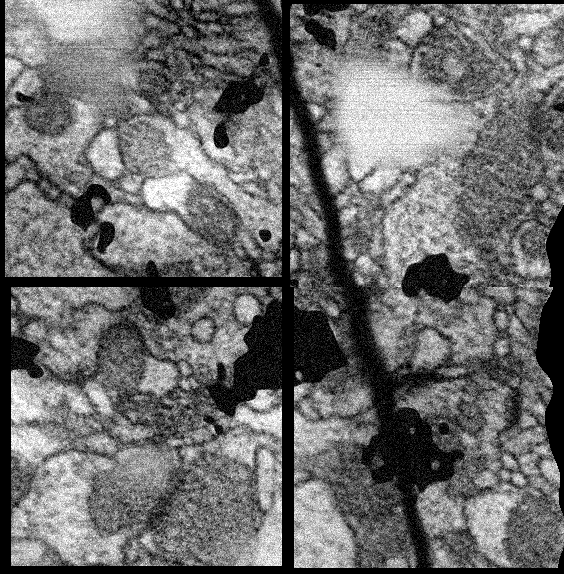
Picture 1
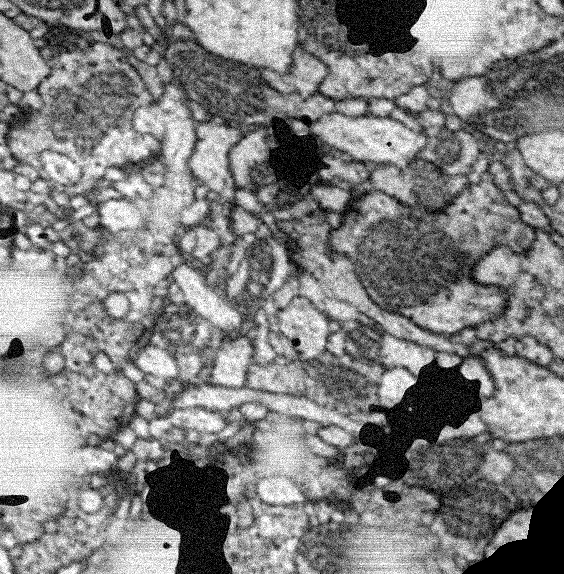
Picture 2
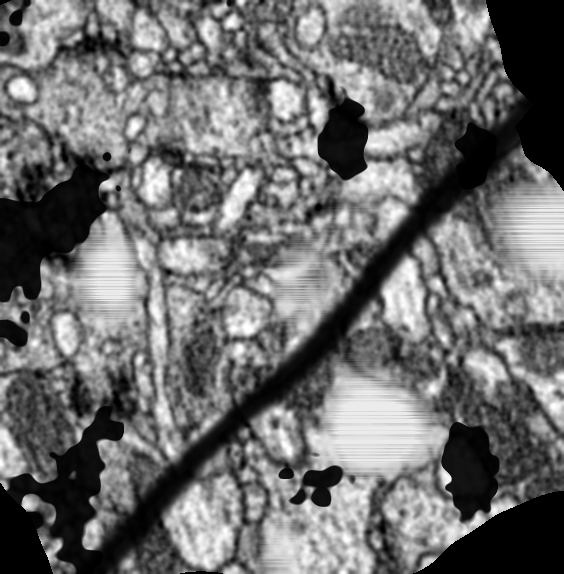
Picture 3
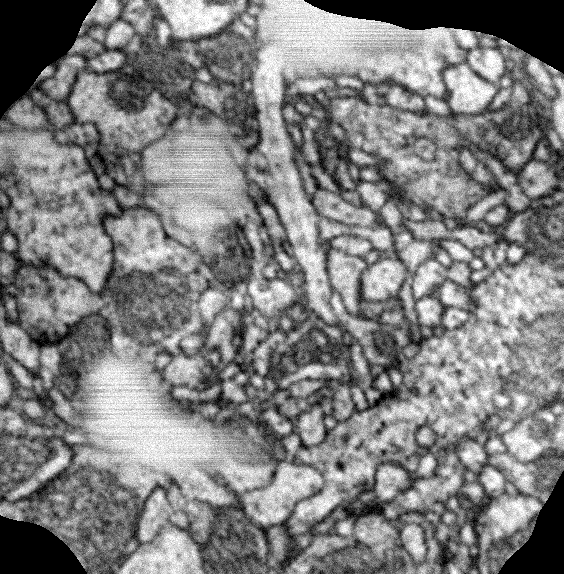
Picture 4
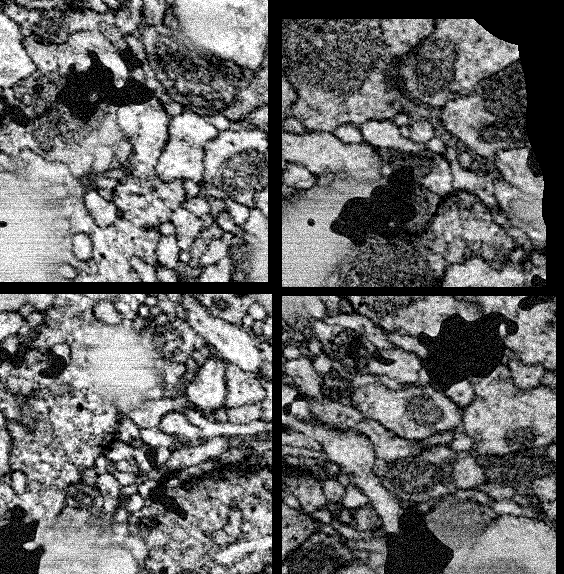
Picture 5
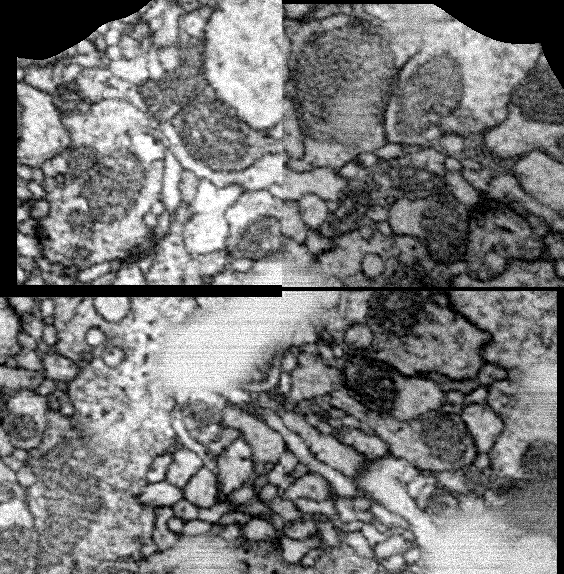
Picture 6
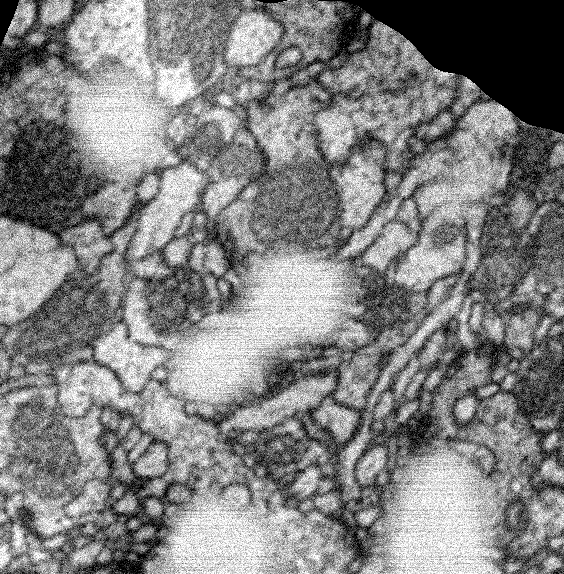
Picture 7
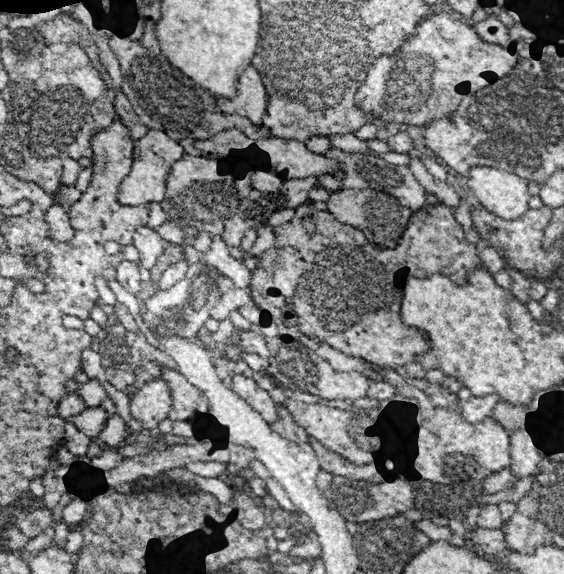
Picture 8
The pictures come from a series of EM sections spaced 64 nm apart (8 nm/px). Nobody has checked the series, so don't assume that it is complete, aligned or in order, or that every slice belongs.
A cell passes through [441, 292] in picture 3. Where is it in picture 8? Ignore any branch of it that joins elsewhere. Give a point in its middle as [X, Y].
[320, 144]

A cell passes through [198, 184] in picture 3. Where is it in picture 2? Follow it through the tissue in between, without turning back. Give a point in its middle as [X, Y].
[177, 329]

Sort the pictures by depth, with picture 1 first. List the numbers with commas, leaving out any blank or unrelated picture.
1, 6, 4, 8, 5, 7, 2, 3

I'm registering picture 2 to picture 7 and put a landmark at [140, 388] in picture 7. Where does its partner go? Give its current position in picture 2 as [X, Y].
[182, 178]

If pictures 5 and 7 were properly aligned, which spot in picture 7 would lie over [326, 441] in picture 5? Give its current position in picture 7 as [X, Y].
[433, 339]

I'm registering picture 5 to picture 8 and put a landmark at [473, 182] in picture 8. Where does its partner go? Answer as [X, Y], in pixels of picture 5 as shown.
[499, 164]

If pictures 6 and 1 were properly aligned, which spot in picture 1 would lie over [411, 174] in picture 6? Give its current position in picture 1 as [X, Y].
[149, 418]

